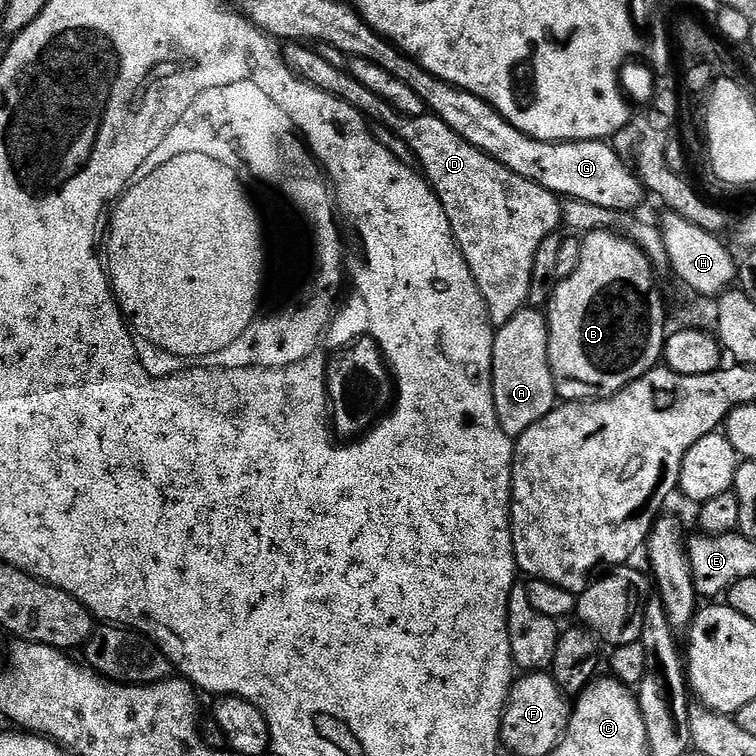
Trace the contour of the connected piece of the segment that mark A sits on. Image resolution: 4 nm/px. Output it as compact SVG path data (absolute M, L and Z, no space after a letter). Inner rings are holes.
M525 306L512 315L511 320L503 321L494 332L494 350L492 351L492 393L496 403L496 413L504 433L518 438L534 422L546 418L552 409L557 407L556 384L558 377L552 373L548 357L548 321L543 311L535 307Z

